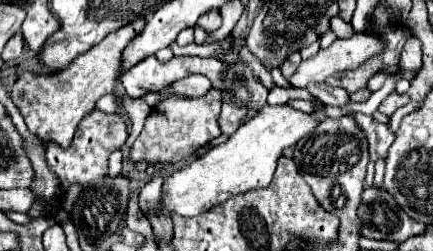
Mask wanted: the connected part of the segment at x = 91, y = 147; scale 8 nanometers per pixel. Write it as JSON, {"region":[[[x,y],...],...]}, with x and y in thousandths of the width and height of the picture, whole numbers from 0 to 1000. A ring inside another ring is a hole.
{"region":[[[212,438],[180,494],[171,558],[157,590],[143,590],[129,566],[111,566],[102,582],[102,622],[106,622],[111,669],[139,717],[139,757],[152,757],[166,733],[222,733],[226,717],[240,717],[249,685],[249,622],[263,598],[277,598],[291,550],[296,550],[296,526],[277,454],[240,454],[231,438]]]}

